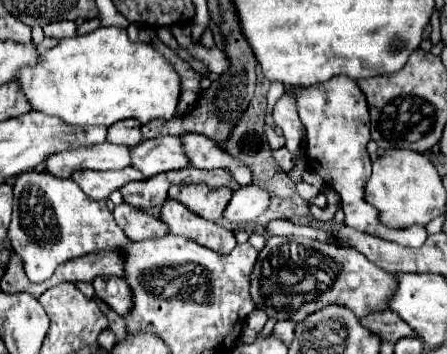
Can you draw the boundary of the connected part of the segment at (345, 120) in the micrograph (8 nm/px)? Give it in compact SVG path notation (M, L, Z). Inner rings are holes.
M339 75L325 83L303 87L297 93L297 109L305 125L305 155L309 169L319 173L323 181L339 193L341 209L345 211L345 225L405 247L421 247L427 239L425 227L413 225L401 231L389 229L379 221L377 211L363 199L363 189L371 175L371 159L367 155L367 143L371 135L367 99L363 91L359 91L357 81L347 79L347 75Z

